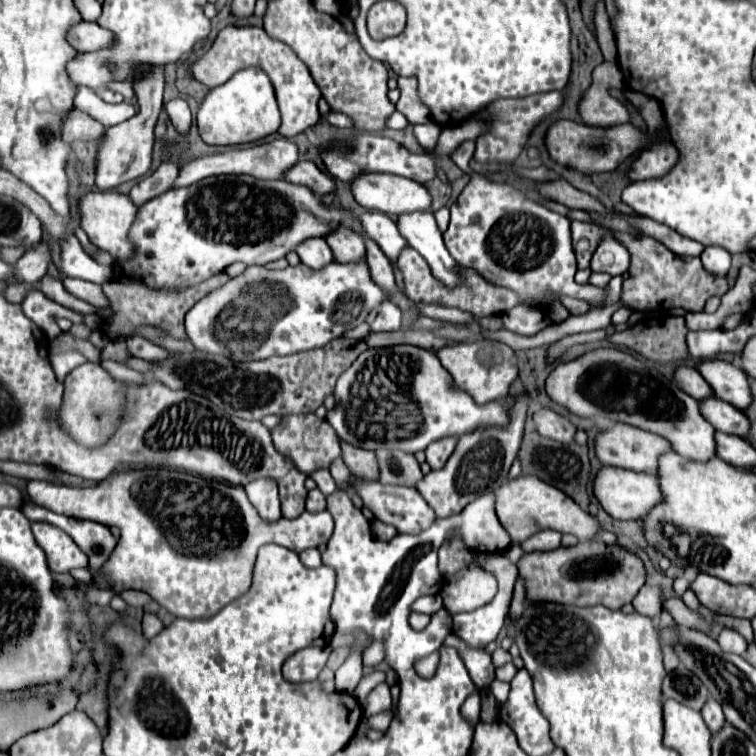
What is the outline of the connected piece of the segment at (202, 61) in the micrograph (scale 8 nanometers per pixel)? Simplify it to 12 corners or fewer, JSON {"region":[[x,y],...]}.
{"region":[[224,27],[190,65],[212,89],[258,67],[276,91],[284,137],[320,121],[320,89],[262,27]]}

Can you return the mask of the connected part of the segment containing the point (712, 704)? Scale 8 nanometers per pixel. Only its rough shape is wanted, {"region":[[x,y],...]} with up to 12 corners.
{"region":[[710,699],[700,713],[712,735],[722,729],[724,713]]}

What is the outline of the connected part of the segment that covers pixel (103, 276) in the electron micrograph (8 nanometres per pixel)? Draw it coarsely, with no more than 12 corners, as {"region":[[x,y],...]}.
{"region":[[66,237],[58,271],[98,285],[112,265],[98,265],[76,237]]}

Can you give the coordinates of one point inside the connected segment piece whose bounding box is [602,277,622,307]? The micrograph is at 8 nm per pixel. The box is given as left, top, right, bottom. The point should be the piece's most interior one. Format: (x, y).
(615, 285)

